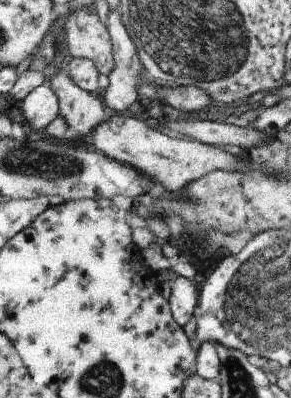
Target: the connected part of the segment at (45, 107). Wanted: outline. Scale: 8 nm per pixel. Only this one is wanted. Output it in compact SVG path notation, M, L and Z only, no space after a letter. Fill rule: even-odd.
M46 83L32 89L21 102L24 124L30 126L32 135L43 133L44 129L59 115L56 95Z

